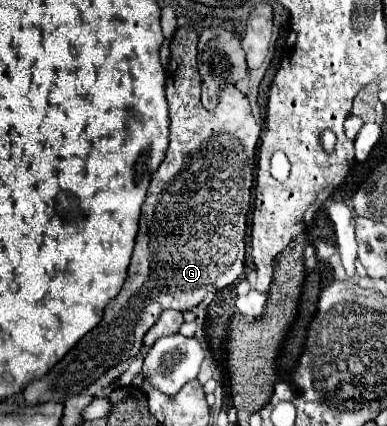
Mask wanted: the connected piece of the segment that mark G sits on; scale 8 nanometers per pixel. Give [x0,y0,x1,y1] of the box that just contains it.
[22,27,262,405]

